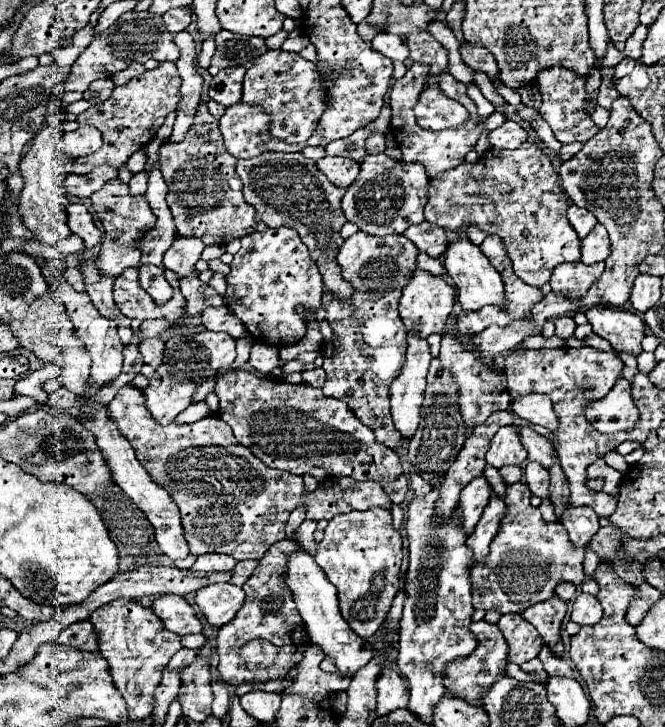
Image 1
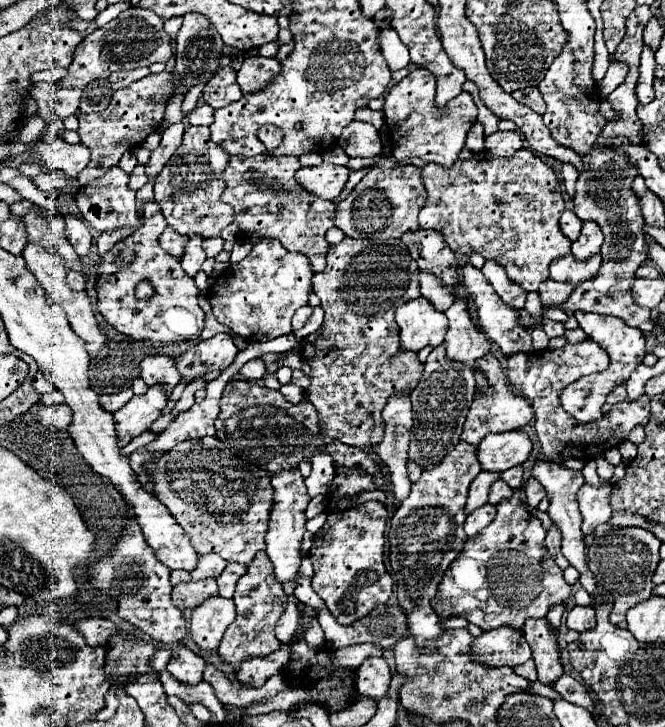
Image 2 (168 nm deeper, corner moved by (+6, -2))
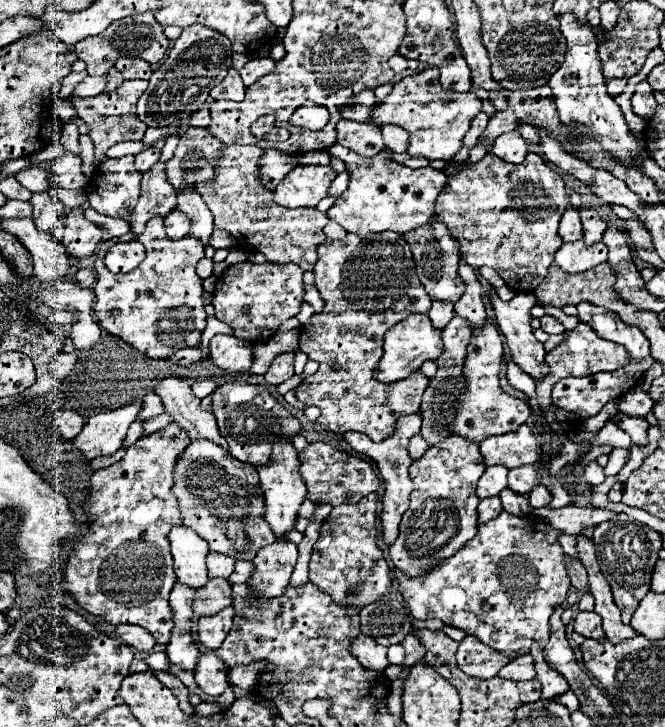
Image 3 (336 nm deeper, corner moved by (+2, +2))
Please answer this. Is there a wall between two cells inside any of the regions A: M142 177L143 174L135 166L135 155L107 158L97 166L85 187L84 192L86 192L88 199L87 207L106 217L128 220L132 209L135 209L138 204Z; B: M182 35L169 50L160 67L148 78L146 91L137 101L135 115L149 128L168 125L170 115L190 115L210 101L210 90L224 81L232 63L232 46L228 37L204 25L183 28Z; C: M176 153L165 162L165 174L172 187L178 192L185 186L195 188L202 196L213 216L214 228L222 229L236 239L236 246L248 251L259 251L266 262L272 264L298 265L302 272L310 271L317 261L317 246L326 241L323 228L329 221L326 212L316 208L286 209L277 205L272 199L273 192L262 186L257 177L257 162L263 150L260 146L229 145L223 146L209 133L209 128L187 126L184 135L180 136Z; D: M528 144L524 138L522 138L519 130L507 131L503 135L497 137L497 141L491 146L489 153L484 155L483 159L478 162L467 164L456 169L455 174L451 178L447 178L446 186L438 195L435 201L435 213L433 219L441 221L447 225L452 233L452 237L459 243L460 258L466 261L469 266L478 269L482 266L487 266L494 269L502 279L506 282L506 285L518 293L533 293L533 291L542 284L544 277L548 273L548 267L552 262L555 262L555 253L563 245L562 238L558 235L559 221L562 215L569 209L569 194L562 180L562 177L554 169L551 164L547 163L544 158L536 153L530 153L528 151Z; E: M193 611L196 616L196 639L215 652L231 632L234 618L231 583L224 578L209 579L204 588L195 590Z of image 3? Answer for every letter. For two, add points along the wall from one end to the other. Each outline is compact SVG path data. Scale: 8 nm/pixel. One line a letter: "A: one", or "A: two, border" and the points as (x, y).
A: one
B: one
C: two, border (223, 146), (216, 155), (211, 180), (208, 182), (200, 181), (195, 187)
D: two, border (489, 151), (514, 164), (521, 162), (529, 152)
E: two, border (231, 606), (223, 608), (214, 615), (206, 615), (196, 619)

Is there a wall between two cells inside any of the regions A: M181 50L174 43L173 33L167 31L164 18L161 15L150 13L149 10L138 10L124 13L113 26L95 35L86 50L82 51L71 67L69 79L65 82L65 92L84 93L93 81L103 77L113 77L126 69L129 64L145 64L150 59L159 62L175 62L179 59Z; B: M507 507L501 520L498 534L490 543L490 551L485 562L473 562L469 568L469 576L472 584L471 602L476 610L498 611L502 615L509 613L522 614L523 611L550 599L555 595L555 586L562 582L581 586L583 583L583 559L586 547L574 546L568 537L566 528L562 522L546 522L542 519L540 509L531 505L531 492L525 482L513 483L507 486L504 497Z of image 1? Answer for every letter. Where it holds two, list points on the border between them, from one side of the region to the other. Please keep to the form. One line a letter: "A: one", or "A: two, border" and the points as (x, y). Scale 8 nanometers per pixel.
A: one
B: one

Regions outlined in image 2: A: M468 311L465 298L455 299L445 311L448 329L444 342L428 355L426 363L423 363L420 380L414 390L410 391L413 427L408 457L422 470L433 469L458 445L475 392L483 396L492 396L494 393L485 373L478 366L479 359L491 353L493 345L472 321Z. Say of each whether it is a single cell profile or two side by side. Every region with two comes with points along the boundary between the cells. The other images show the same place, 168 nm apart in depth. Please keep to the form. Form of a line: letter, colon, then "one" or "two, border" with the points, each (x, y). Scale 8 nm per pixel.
A: two, border (443, 343), (444, 354), (450, 360), (461, 363), (471, 370), (475, 381), (475, 391)

